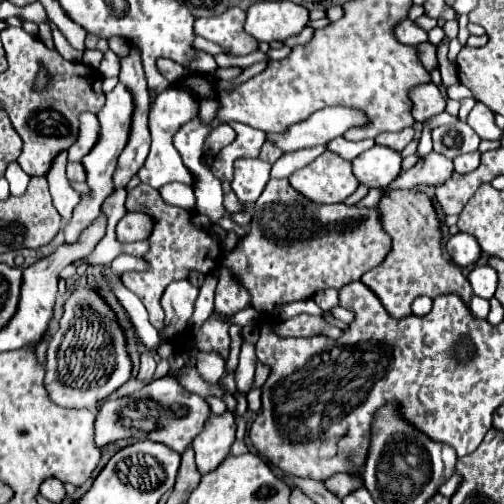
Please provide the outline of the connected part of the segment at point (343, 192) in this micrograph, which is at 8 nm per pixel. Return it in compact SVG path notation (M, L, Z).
M325 150L311 164L293 172L289 184L317 204L343 202L359 186L357 178L351 174L351 162L331 150Z

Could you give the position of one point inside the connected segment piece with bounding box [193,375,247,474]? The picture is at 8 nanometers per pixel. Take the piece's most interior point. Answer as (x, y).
(213, 444)

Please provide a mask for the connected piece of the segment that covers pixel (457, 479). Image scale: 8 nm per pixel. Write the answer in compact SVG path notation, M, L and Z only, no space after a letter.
M454 474L441 488L439 488L439 493L447 498L451 498L456 492L459 484L461 483L461 477L457 474Z

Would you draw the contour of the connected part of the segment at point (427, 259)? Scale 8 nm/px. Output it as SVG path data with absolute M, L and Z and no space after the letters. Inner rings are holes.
M393 190L381 198L379 210L383 214L383 228L393 240L393 250L375 270L363 274L361 280L379 296L385 310L395 318L407 316L411 314L409 306L413 298L421 294L435 298L445 292L455 292L469 302L473 294L467 278L463 282L461 270L441 256L441 232L431 200L421 192Z

